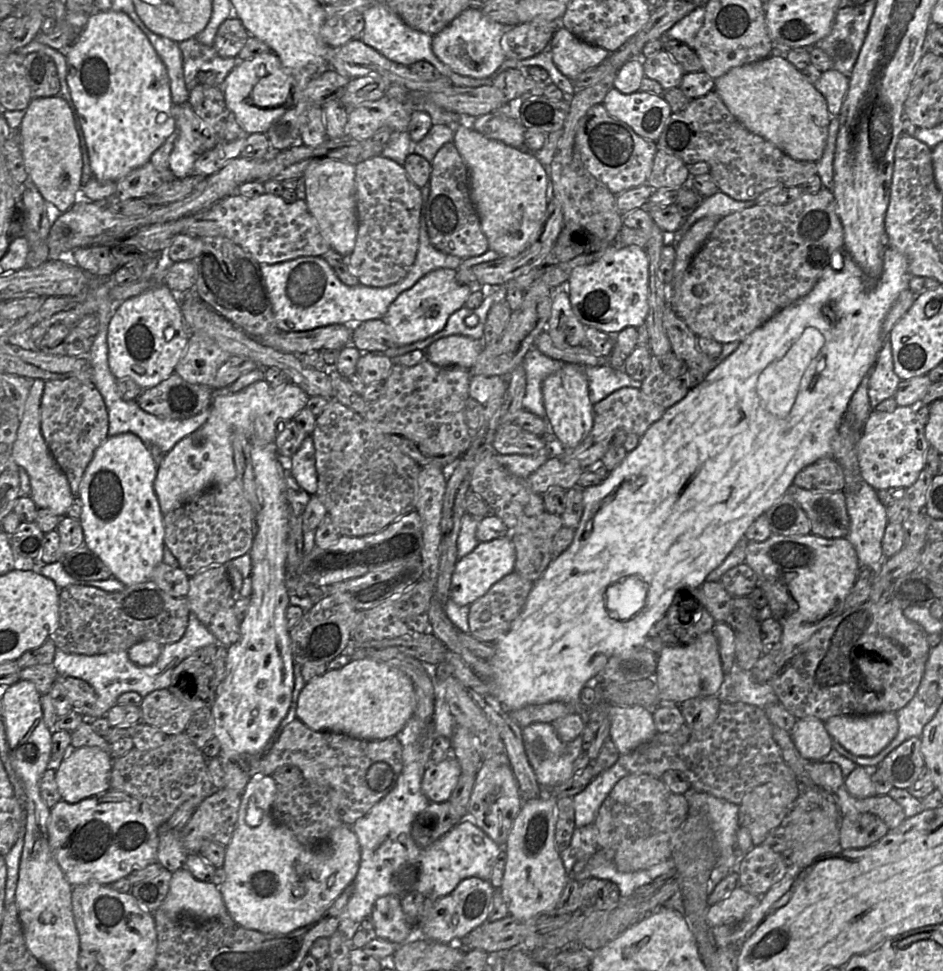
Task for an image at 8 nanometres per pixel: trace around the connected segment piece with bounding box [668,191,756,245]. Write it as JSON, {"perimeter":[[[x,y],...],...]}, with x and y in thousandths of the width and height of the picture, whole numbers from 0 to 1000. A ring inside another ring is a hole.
{"perimeter":[[[761,197],[757,201],[745,205],[742,212],[727,225],[726,230],[715,241],[710,242],[708,249],[718,252],[731,235],[743,225],[766,226],[773,220],[797,213],[801,210],[801,206],[783,207]]]}

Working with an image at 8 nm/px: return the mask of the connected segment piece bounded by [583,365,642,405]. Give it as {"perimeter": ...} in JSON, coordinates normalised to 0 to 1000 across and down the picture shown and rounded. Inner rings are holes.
{"perimeter":[[[646,376],[618,378],[625,393],[625,409],[631,417],[650,404],[662,399],[679,401],[681,393],[668,388],[663,381],[650,380]]]}

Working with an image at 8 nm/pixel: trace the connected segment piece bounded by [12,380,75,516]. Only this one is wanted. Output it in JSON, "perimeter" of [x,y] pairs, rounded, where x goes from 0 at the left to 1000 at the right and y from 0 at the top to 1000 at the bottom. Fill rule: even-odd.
{"perimeter":[[[36,391],[32,407],[27,415],[19,450],[15,458],[13,473],[20,480],[25,482],[33,493],[33,513],[40,524],[50,523],[62,531],[70,531],[80,512],[69,487],[58,475],[43,445],[43,413],[47,406],[48,395],[46,391]]]}

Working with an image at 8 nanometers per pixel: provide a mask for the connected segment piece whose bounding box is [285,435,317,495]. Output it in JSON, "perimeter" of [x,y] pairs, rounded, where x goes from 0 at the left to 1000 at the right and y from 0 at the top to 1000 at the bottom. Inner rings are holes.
{"perimeter":[[[329,448],[321,453],[316,464],[303,473],[302,484],[308,486],[328,510],[334,509],[336,505],[334,460]]]}

